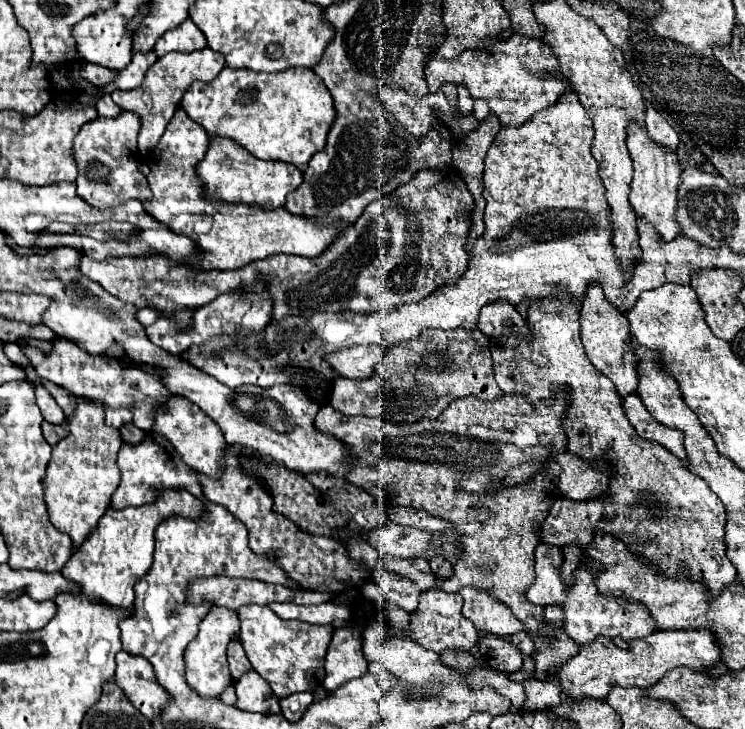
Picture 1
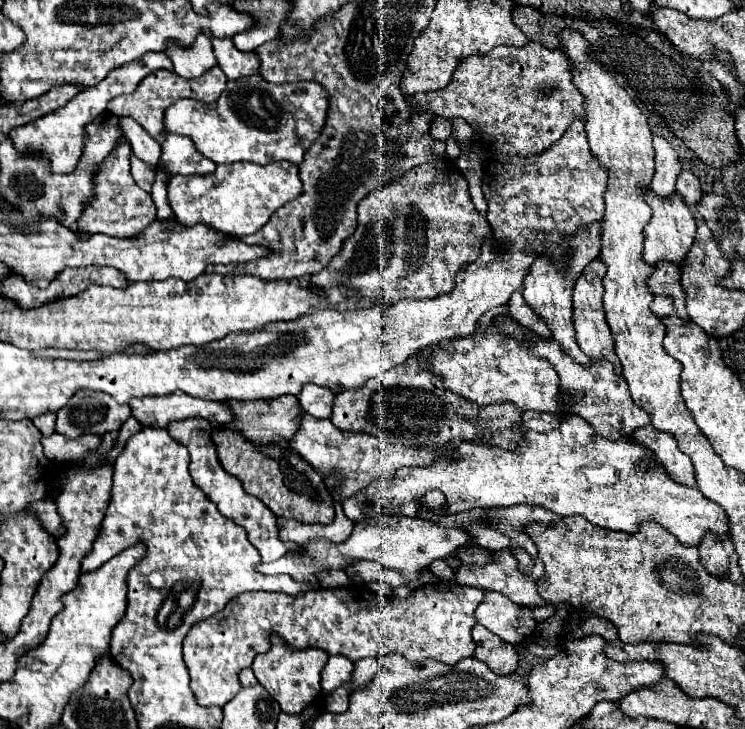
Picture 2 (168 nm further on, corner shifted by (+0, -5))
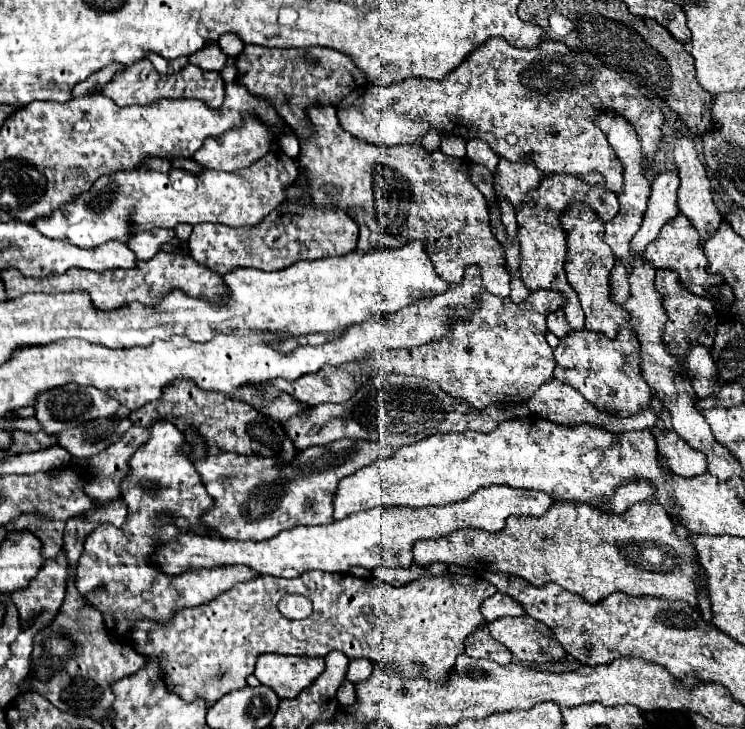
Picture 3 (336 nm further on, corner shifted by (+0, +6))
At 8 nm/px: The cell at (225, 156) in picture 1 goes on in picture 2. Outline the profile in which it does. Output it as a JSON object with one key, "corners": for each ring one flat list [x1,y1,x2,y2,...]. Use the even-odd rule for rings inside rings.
{"corners":[[274,161,268,165,256,165,256,163,230,163,230,165,218,165,214,173,208,175,190,175,182,177,176,175,174,179,168,181,168,201,178,217,178,221,186,225,196,225,196,223,206,223,218,231,224,231,228,235,250,235,256,233,268,219,270,215,280,209,284,203,296,199,302,193,302,183,298,177,298,167,286,161]]}

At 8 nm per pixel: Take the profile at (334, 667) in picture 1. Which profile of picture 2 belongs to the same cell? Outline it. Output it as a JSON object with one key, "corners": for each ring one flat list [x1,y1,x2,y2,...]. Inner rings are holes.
{"corners":[[332,655,326,663,326,667,322,669,321,673,321,688,322,693,330,693,341,687,352,679,352,673,354,673,354,661,342,657,342,655]]}

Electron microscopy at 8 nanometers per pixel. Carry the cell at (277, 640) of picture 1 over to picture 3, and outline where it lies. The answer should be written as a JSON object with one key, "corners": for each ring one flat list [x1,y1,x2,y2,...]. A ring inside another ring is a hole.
{"corners":[[262,654,258,656,254,676,260,684,272,688,278,698,298,696,324,672,324,660,308,656,278,656]]}

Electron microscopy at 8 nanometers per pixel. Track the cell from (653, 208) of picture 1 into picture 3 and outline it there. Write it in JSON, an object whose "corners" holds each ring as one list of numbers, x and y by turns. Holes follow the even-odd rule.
{"corners":[[676,216,674,220,670,220,670,224,664,224,658,240,654,244,650,244,650,248,646,248,644,252,644,260,650,262,654,268,666,268,666,270,674,270,680,278,680,284,702,298,714,300,716,296,710,296,710,288,712,286,720,286,724,284,724,278,718,274,708,274,706,266,708,266,708,258,702,250,700,244,700,234,696,232,696,228,690,224,690,220,686,220,686,216]]}

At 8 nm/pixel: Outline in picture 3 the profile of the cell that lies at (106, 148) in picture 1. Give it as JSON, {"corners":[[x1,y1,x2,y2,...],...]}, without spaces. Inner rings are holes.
{"corners":[[154,228,150,232,138,232,138,236,132,236,128,240,130,250,138,256,140,262,146,262,150,258,154,258,160,252,162,244,168,244,174,238,172,230,164,230,164,228]]}

